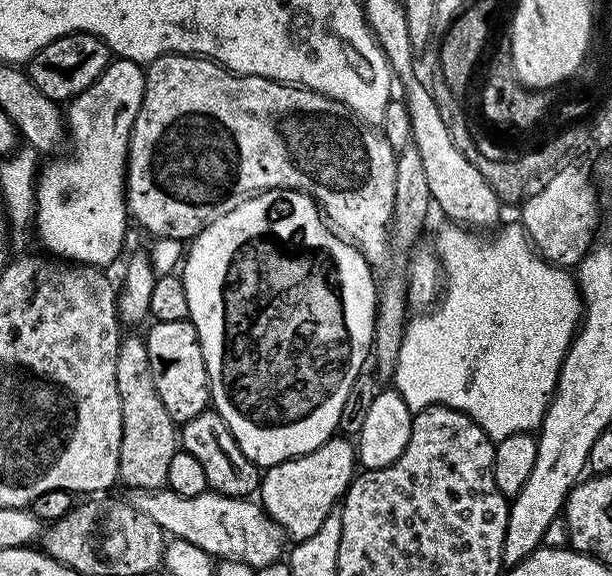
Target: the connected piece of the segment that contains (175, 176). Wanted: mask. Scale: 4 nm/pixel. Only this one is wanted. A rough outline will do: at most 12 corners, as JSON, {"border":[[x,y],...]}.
{"border":[[164,53],[127,211],[190,242],[264,189],[389,250],[396,150],[332,97]]}

